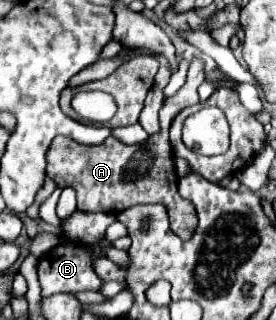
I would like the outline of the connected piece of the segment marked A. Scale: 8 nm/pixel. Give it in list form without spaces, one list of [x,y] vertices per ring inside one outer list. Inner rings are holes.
[[[194,58],[184,86],[172,96],[166,98],[160,108],[160,132],[150,134],[146,144],[126,146],[116,138],[106,138],[102,144],[84,146],[66,136],[56,136],[48,148],[46,174],[56,182],[58,188],[74,188],[78,196],[80,212],[122,212],[134,204],[158,202],[166,208],[180,210],[188,206],[188,200],[182,200],[176,190],[176,166],[168,130],[172,120],[190,104],[198,104],[198,86],[204,82],[204,62]]]

